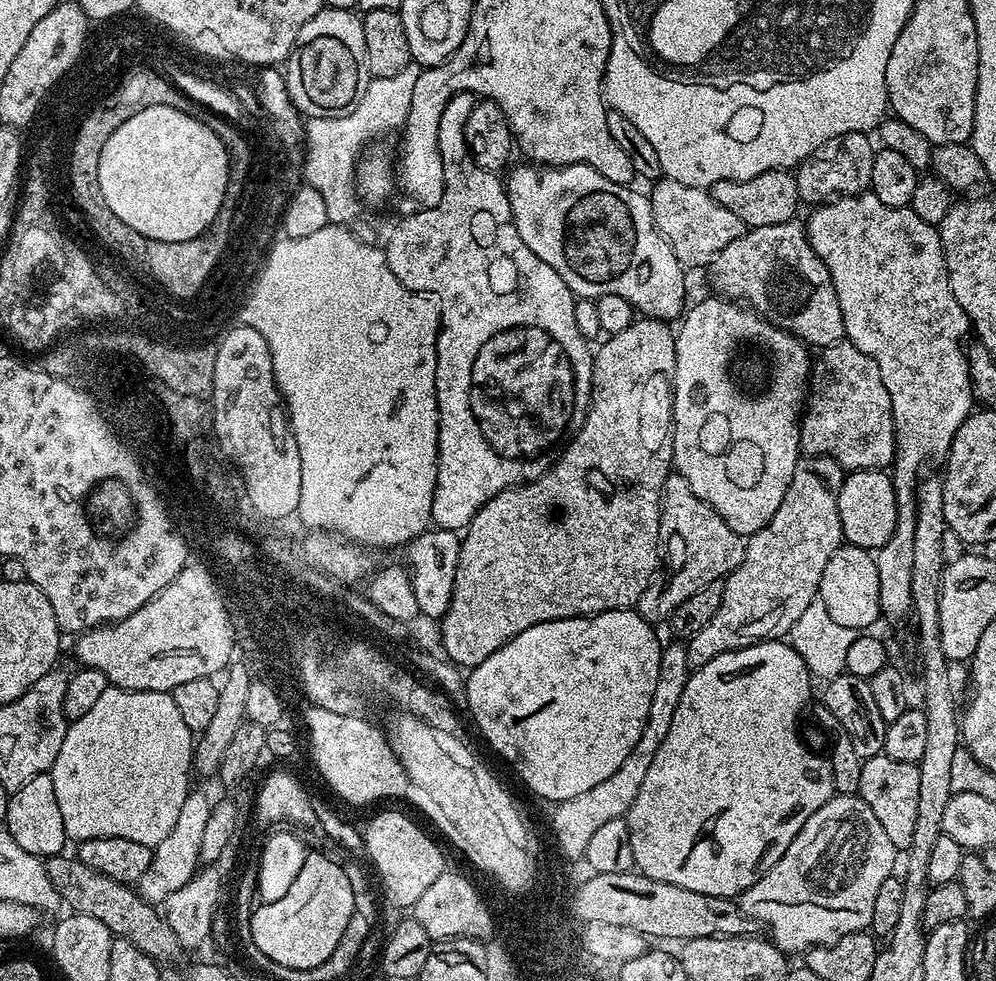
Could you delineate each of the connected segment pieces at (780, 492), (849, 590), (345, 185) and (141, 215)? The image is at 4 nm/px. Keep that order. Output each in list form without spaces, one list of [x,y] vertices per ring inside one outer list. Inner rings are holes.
[[[715,298],[716,300],[704,300],[697,306],[696,312],[689,311],[683,317],[684,329],[676,336],[676,375],[674,377],[674,411],[672,413],[672,463],[675,471],[694,490],[702,502],[706,502],[741,538],[753,536],[762,526],[774,518],[778,506],[782,506],[782,498],[798,470],[802,460],[800,451],[800,418],[802,405],[806,400],[806,389],[810,379],[809,349],[804,341],[797,336],[784,332],[778,326],[774,326],[769,320],[764,319],[759,311],[747,312],[740,308],[739,303],[728,298]]]
[[[847,542],[842,544],[822,572],[817,595],[830,618],[838,626],[845,626],[855,632],[871,629],[868,627],[881,617],[875,555],[869,549],[856,547]]]
[[[416,63],[403,67],[398,74],[386,78],[371,77],[365,94],[354,106],[348,116],[342,118],[307,117],[303,121],[304,147],[302,149],[302,173],[309,187],[322,194],[322,202],[326,202],[328,223],[332,226],[348,226],[356,220],[358,196],[356,191],[356,173],[358,161],[361,159],[362,147],[369,136],[382,134],[394,128],[403,127],[410,110],[411,91],[414,90],[421,68]]]
[[[151,104],[134,114],[126,130],[110,141],[109,148],[104,148],[102,168],[104,193],[110,197],[114,214],[147,239],[171,244],[186,242],[215,222],[230,179],[230,161],[222,138],[210,126],[198,122],[198,118],[190,118],[190,114],[182,114],[182,110],[165,104]]]

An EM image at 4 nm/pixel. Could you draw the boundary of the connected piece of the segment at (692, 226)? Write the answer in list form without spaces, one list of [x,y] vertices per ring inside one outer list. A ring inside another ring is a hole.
[[[667,178],[657,179],[651,188],[654,226],[660,231],[670,250],[674,250],[678,262],[689,269],[700,267],[703,269],[711,265],[719,252],[726,250],[726,246],[730,246],[734,238],[743,236],[746,231],[742,218],[730,214],[726,206],[718,206],[718,202],[714,202],[711,191],[686,186],[682,182]]]

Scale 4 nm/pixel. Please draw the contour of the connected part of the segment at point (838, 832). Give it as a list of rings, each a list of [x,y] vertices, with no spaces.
[[[836,794],[804,823],[786,854],[770,866],[767,874],[740,893],[738,907],[749,921],[764,924],[769,932],[765,933],[781,952],[804,954],[818,944],[833,944],[846,934],[871,929],[876,895],[882,882],[897,871],[896,856],[898,849],[890,842],[886,830],[882,830],[878,818],[874,818],[874,810],[859,795]]]

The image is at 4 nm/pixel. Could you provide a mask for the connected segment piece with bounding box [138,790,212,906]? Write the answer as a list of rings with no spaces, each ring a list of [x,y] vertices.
[[[189,791],[189,794],[179,810],[178,822],[174,822],[174,830],[162,838],[162,842],[154,845],[152,861],[138,881],[138,893],[141,899],[153,906],[163,905],[174,890],[182,890],[186,882],[196,875],[200,863],[200,851],[202,850],[202,834],[206,830],[206,822],[212,814],[212,802],[202,792]]]

